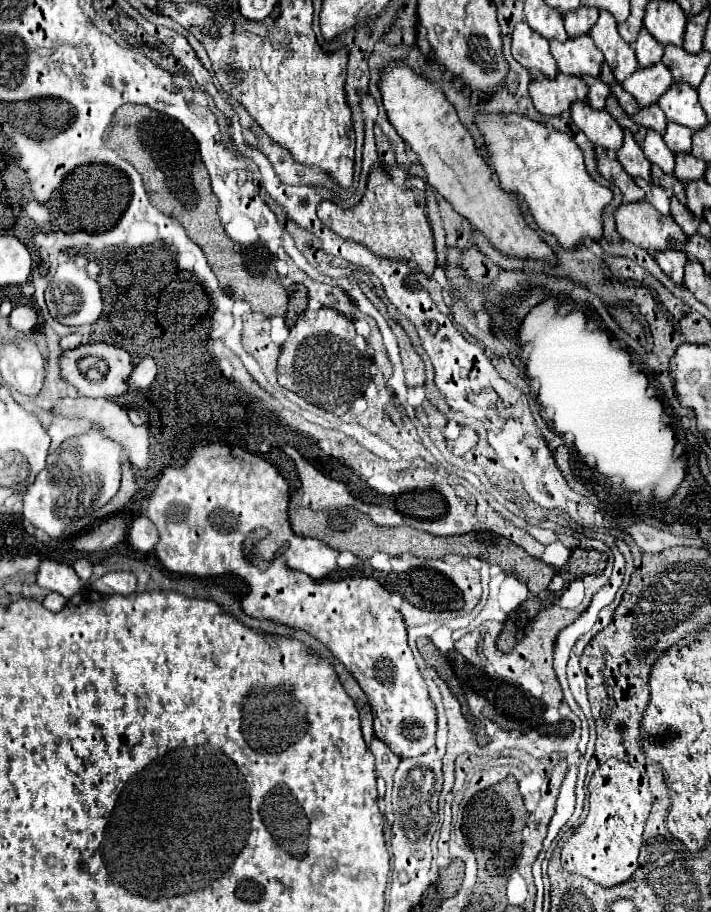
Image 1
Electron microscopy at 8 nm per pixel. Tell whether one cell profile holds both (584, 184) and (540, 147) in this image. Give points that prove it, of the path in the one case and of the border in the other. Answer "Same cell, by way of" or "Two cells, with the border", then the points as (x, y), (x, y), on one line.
Same cell, by way of (562, 168)

